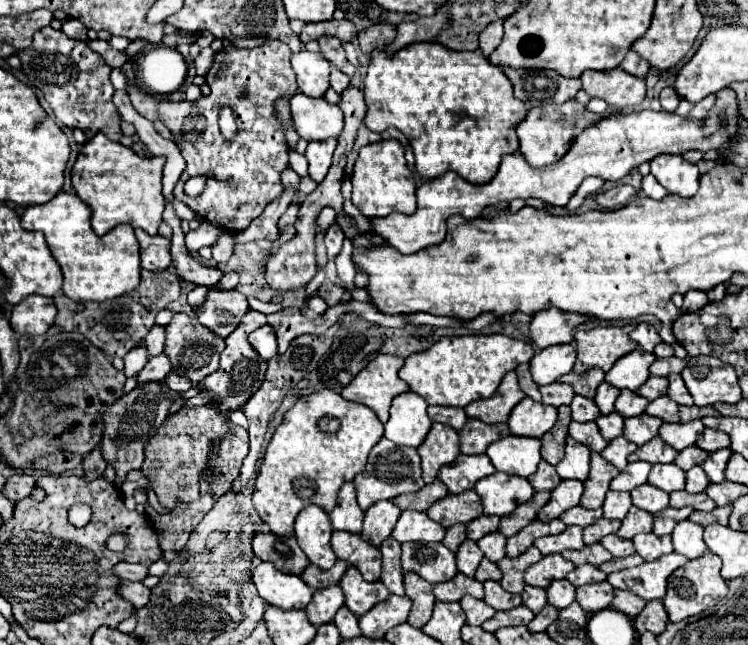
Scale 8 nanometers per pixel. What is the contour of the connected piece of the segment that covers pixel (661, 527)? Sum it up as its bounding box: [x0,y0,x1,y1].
[653,506,693,536]

